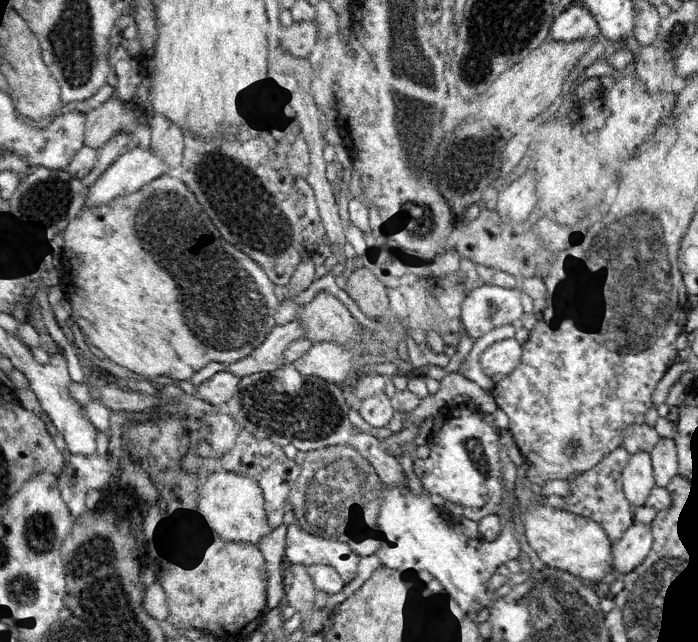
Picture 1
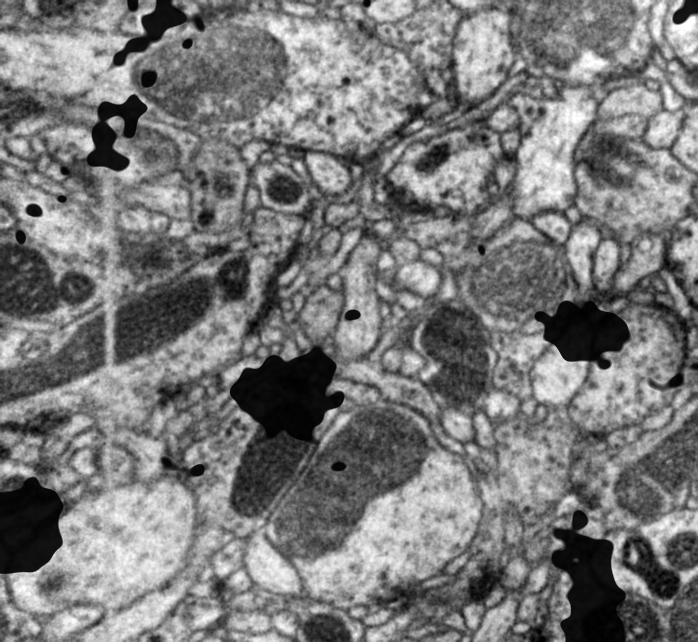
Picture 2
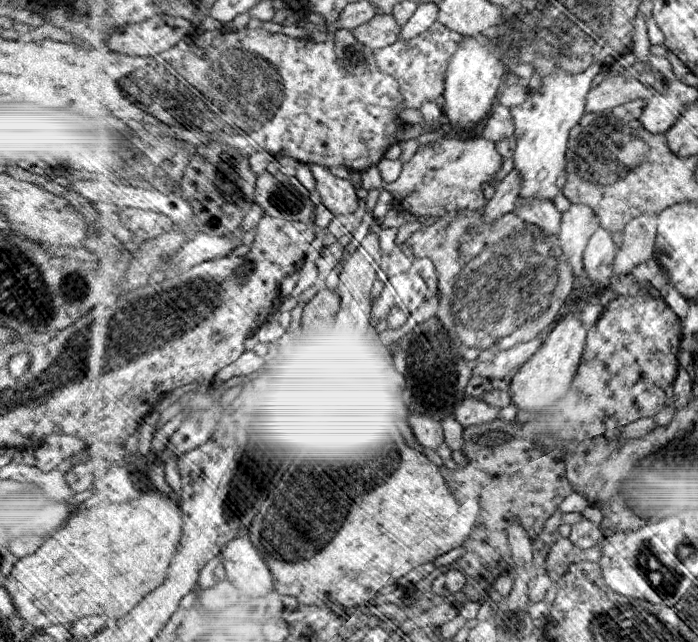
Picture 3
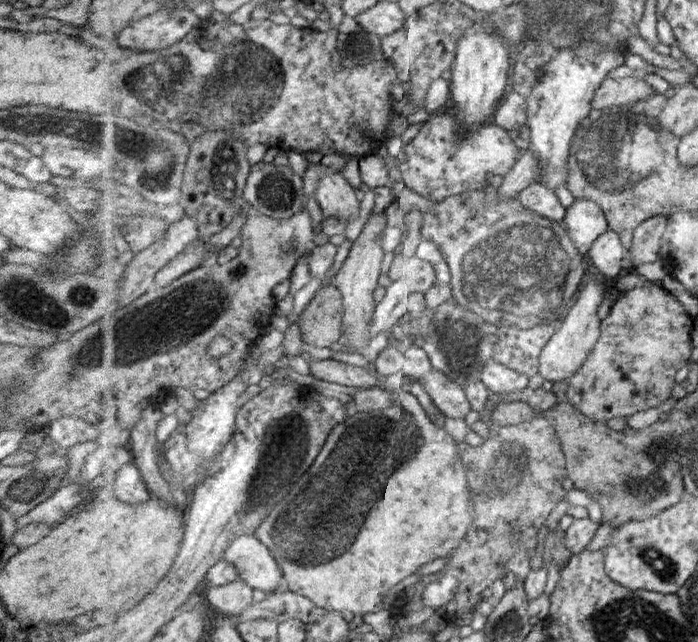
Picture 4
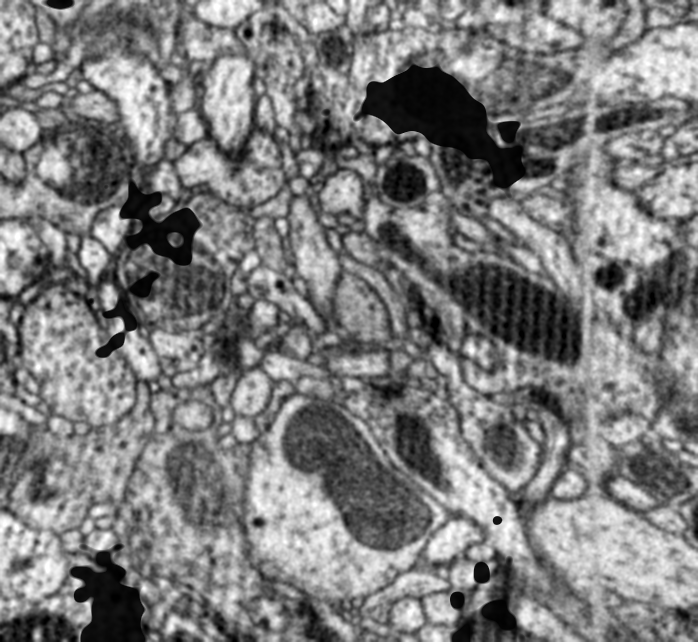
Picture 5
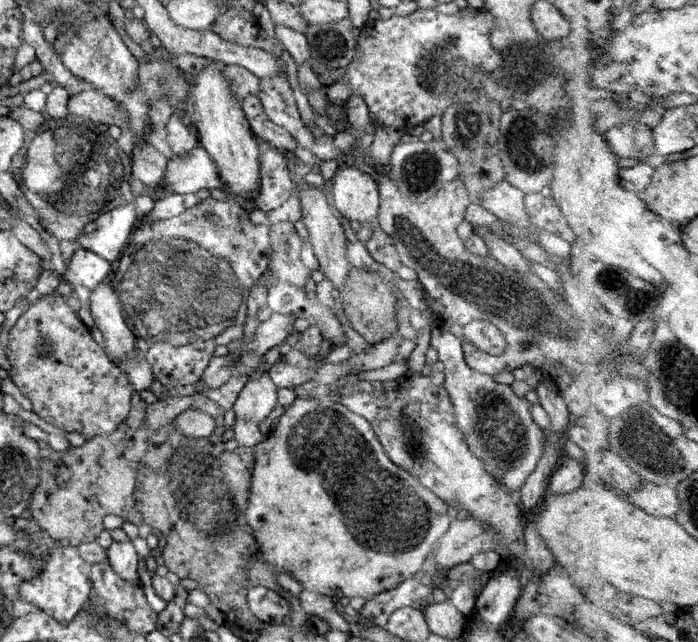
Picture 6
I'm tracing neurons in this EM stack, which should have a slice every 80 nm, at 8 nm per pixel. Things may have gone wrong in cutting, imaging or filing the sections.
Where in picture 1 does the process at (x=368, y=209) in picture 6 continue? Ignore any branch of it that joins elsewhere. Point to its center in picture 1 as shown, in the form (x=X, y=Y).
(x=502, y=358)

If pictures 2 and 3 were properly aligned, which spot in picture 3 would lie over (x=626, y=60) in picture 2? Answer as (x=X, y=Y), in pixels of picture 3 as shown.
(x=616, y=50)

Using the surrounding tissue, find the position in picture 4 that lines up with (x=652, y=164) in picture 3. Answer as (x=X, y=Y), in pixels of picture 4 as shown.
(x=661, y=169)

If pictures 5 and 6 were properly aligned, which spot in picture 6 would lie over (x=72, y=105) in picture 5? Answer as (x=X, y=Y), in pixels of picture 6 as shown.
(x=57, y=107)

